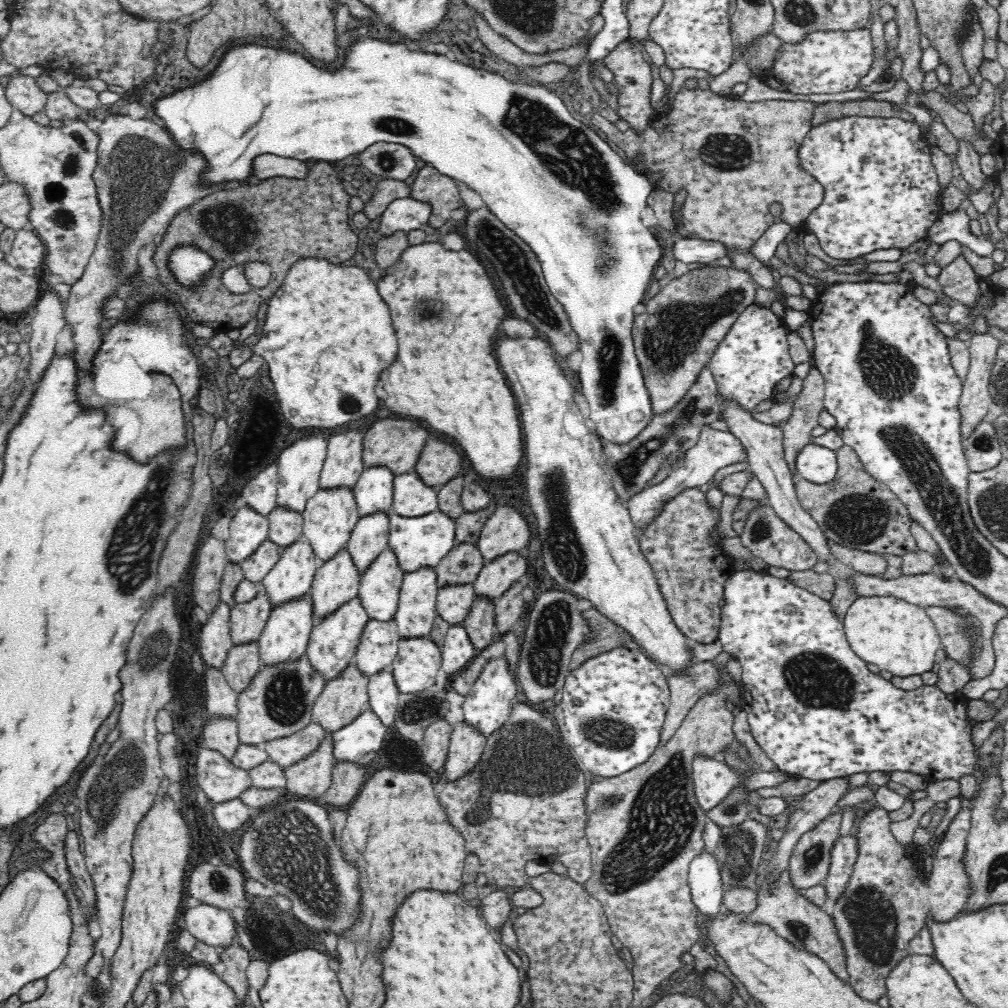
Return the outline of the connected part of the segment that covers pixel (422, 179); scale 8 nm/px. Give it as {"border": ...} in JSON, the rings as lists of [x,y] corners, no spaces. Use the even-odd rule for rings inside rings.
{"border":[[[426,164],[419,170],[414,184],[411,185],[411,196],[415,200],[428,203],[432,208],[429,224],[435,229],[442,226],[451,218],[451,213],[462,206],[458,185],[454,181],[437,168]]]}

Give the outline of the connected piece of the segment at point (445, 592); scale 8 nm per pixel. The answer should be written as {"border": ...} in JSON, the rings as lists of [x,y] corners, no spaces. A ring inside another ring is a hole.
{"border":[[[474,584],[438,588],[437,614],[450,624],[460,624],[470,613],[475,599]]]}

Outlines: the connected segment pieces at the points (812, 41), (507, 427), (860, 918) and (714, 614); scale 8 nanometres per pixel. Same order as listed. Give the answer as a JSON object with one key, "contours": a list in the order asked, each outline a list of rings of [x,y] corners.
{"contours":[[[[870,29],[814,31],[798,43],[784,43],[774,52],[773,64],[756,77],[777,92],[793,95],[838,94],[856,89],[872,69],[876,49]]],[[[426,242],[422,244],[410,244],[402,254],[400,258],[390,266],[390,268],[384,269],[384,274],[380,280],[376,282],[380,296],[384,298],[384,302],[390,306],[390,312],[392,312],[392,322],[394,322],[394,328],[396,328],[396,336],[398,336],[398,356],[396,356],[396,362],[392,364],[392,368],[388,368],[388,372],[384,372],[384,376],[380,376],[380,384],[382,388],[386,390],[386,406],[396,414],[400,414],[400,417],[414,418],[414,421],[424,420],[430,428],[446,434],[448,438],[452,438],[456,444],[462,444],[460,448],[464,450],[466,458],[472,462],[472,466],[478,470],[478,474],[482,474],[484,478],[490,478],[490,480],[504,480],[506,476],[512,476],[512,472],[518,468],[518,464],[522,462],[522,456],[524,456],[524,444],[522,444],[522,432],[520,432],[520,420],[518,420],[518,407],[514,402],[514,395],[512,390],[508,388],[500,368],[498,368],[498,362],[494,360],[494,348],[492,344],[496,342],[496,330],[498,330],[498,324],[502,322],[502,318],[506,316],[506,308],[502,306],[498,294],[496,294],[496,288],[492,286],[492,280],[488,278],[484,266],[466,250],[448,250],[444,248],[438,242]]],[[[962,795],[958,798],[960,809],[936,848],[929,873],[922,868],[924,848],[913,844],[906,850],[898,843],[890,832],[890,815],[884,809],[874,808],[860,822],[856,864],[830,916],[847,956],[848,983],[864,1000],[877,1003],[886,995],[888,974],[910,953],[909,940],[930,916],[944,923],[965,908],[970,894],[969,875],[962,869],[961,860],[971,827],[971,799]]],[[[684,488],[668,502],[664,502],[662,510],[644,528],[640,528],[637,535],[641,552],[656,574],[659,589],[662,591],[665,604],[668,605],[673,622],[687,638],[696,643],[711,643],[719,638],[724,584],[727,583],[728,576],[735,572],[732,560],[723,550],[719,539],[710,535],[717,523],[719,523],[719,509],[710,507],[706,495],[699,488]]]]}

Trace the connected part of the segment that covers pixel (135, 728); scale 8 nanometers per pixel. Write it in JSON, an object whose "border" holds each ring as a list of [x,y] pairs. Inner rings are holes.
{"border":[[[168,590],[164,596],[154,598],[150,610],[144,614],[140,620],[134,636],[130,640],[127,650],[127,662],[121,668],[121,694],[123,698],[120,714],[118,714],[118,738],[110,745],[106,746],[104,762],[101,765],[90,765],[84,774],[79,778],[76,788],[76,805],[80,817],[80,834],[84,838],[83,853],[85,865],[92,877],[94,893],[96,893],[96,904],[94,904],[94,919],[100,926],[100,937],[96,942],[98,951],[104,955],[104,970],[107,972],[109,964],[112,964],[116,949],[120,946],[122,938],[122,919],[125,896],[128,884],[132,876],[132,866],[134,859],[131,855],[132,840],[135,836],[135,828],[145,818],[152,803],[158,798],[158,786],[162,782],[165,774],[161,768],[161,754],[158,750],[158,731],[155,721],[159,710],[172,700],[172,690],[170,690],[170,666],[172,660],[176,660],[176,652],[180,646],[180,635],[182,628],[180,622],[176,620],[176,604],[174,604],[174,590]]]}

